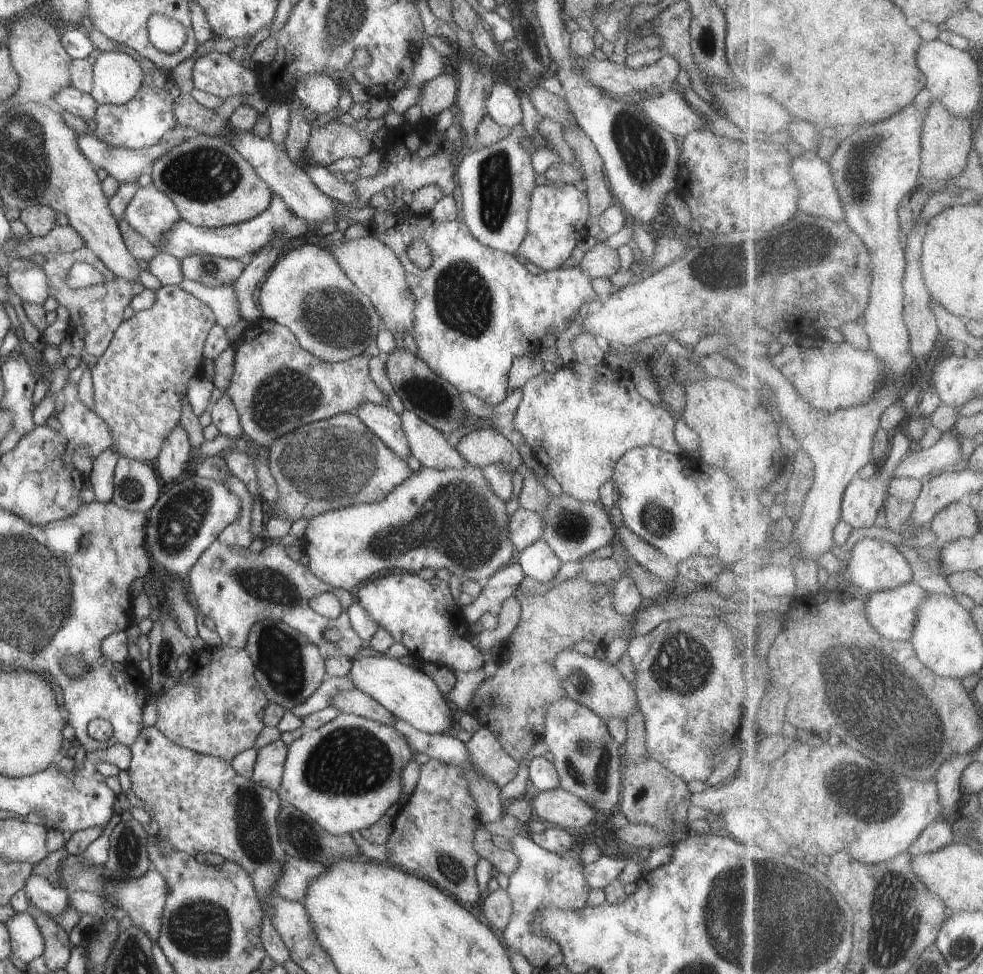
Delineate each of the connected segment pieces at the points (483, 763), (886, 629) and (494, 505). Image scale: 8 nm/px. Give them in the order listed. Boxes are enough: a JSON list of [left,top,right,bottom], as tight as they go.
[[465,727,519,787],[861,583,931,640],[303,463,517,591]]

